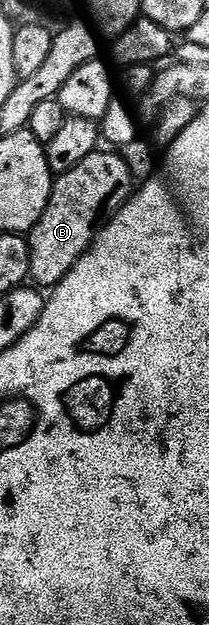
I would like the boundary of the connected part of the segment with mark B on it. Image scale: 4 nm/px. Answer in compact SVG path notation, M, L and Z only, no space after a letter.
M97 151L86 155L86 159L82 159L82 163L78 163L69 173L61 173L55 178L41 215L26 237L27 272L32 281L37 281L33 281L37 286L54 286L72 269L91 244L94 230L101 220L100 212L111 197L116 203L128 199L134 185L132 173L123 156L114 151L108 152L112 153Z

